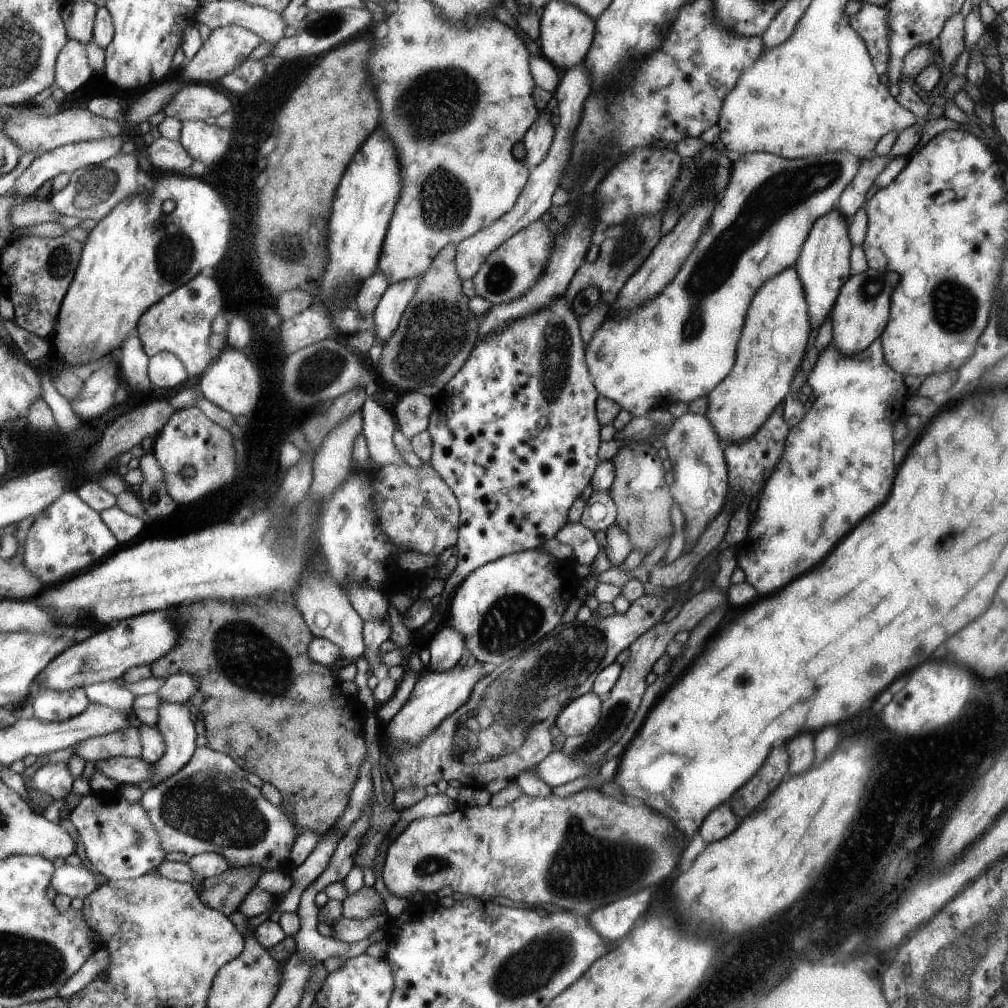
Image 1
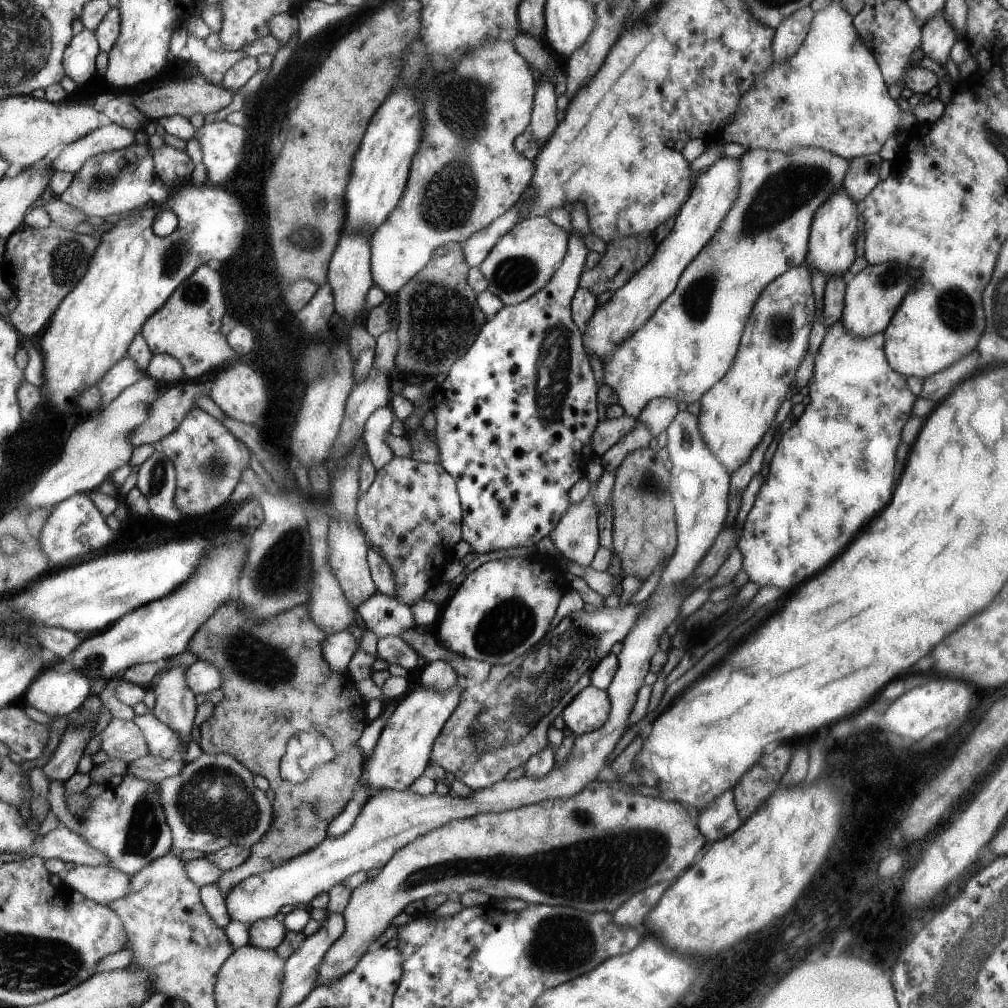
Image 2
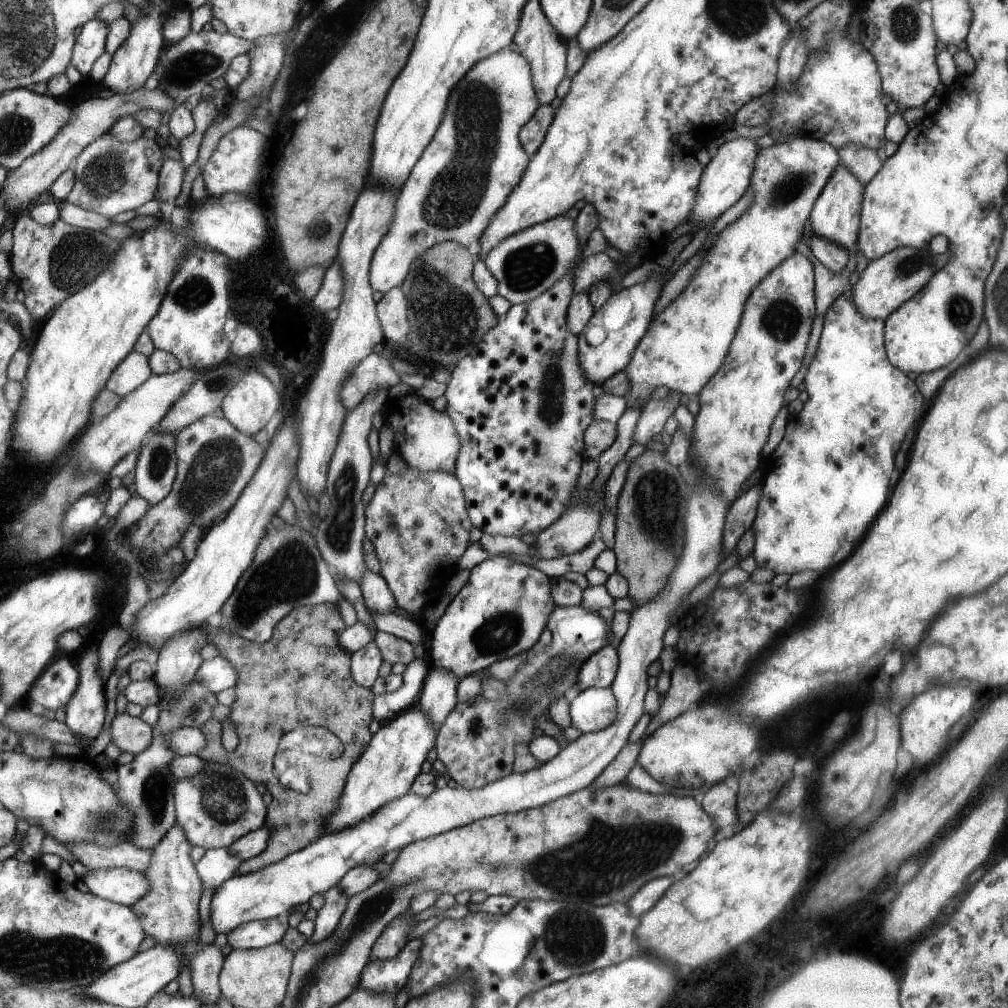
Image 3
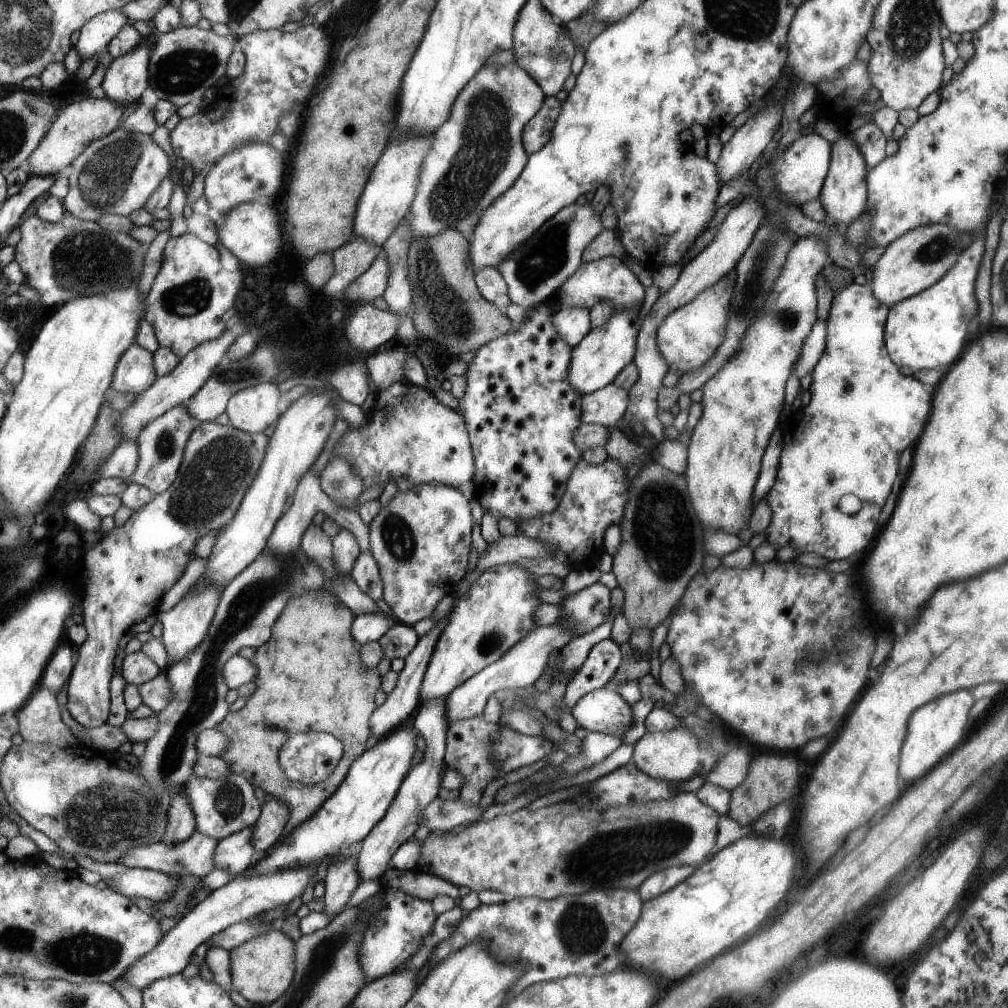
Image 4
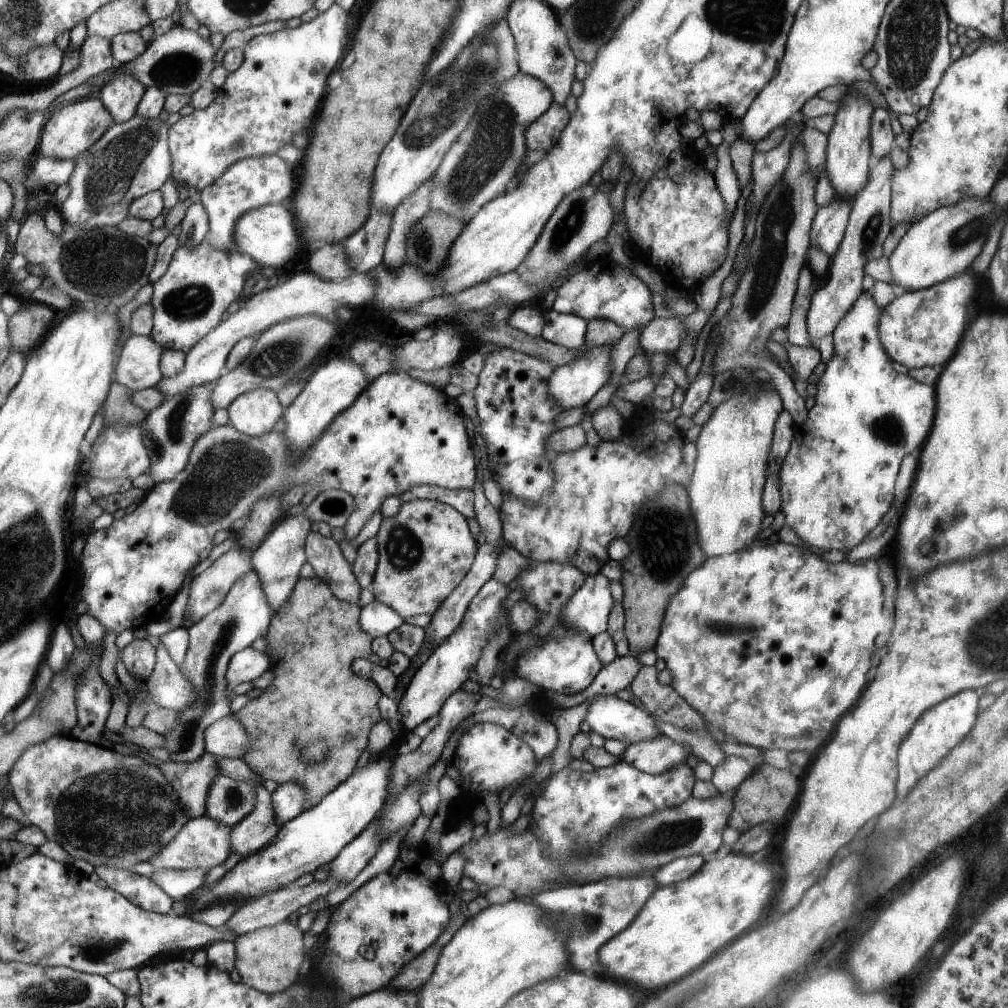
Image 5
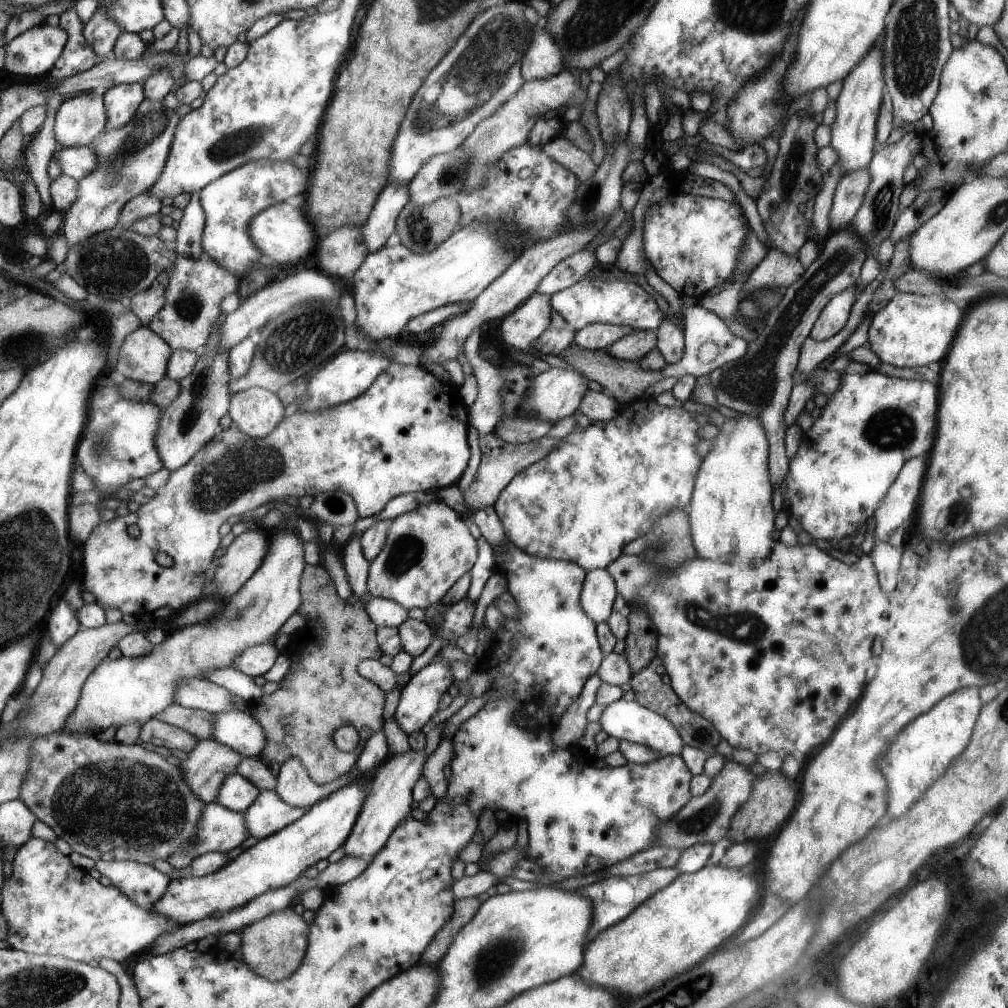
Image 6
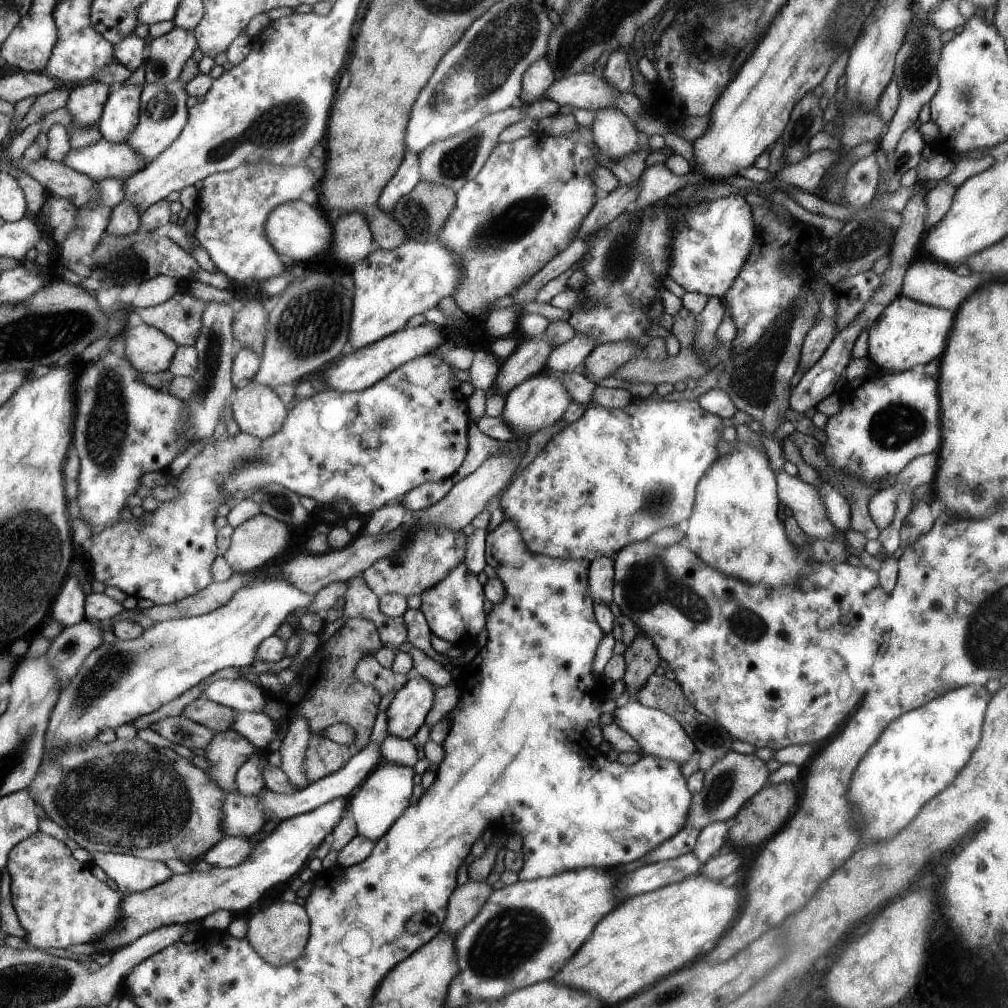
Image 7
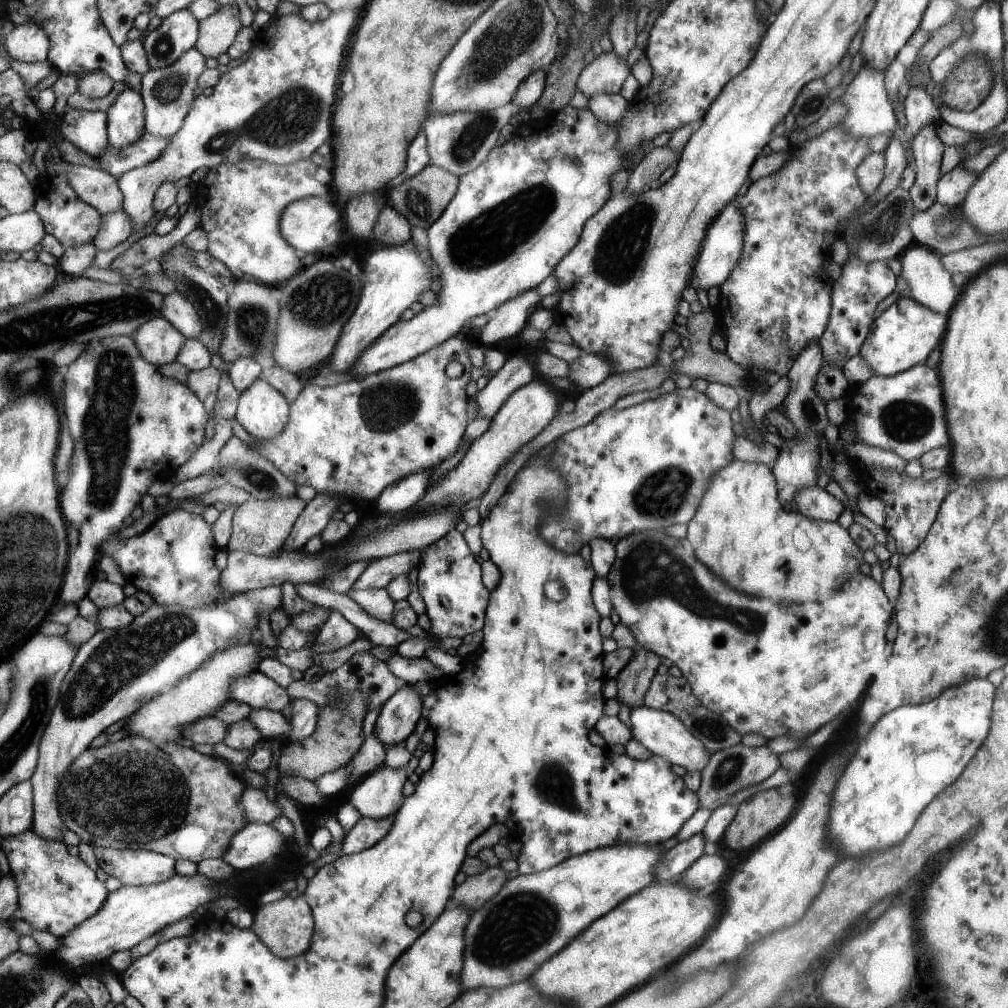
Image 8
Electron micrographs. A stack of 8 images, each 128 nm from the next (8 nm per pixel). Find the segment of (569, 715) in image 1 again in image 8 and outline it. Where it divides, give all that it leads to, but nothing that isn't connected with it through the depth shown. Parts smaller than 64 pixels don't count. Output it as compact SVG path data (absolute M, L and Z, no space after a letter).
M645 705L632 707L630 721L633 739L638 740L642 746L646 746L652 752L652 755L666 758L673 766L680 766L687 772L702 772L709 765L709 761L712 759L709 750L672 713L650 709Z

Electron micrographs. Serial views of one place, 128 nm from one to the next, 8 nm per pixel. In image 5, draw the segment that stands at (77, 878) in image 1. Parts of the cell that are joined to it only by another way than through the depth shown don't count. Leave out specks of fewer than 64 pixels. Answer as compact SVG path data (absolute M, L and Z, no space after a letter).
M204 867L188 870L156 869L149 877L177 902L200 889L206 880L207 873Z

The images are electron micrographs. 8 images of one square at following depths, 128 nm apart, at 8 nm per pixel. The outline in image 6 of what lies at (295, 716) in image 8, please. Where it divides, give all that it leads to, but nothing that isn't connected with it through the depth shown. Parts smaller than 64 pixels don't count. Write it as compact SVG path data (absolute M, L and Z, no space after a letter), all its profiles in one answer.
M298 757L286 759L281 764L277 775L275 791L289 805L295 807L310 807L340 787L359 778L357 771L352 771L340 776L335 781L326 784L316 784L302 761Z

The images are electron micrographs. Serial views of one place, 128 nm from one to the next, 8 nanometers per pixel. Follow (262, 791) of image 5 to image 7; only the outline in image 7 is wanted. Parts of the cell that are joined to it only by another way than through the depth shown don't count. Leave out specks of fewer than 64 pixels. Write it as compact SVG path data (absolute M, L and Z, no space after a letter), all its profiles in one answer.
M369 741L369 743L357 755L354 755L348 763L332 775L325 776L317 781L311 782L306 788L285 795L284 793L266 792L259 797L259 805L264 811L267 822L272 818L284 819L314 810L336 797L350 798L358 789L361 782L382 762L381 746Z

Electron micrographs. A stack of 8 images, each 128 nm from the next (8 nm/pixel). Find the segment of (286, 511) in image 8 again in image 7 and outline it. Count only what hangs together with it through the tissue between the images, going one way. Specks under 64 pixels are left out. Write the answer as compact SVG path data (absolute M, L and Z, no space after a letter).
M259 513L248 518L233 530L230 548L223 556L231 565L233 571L236 572L268 566L288 548L293 533L288 523L276 520L267 514Z

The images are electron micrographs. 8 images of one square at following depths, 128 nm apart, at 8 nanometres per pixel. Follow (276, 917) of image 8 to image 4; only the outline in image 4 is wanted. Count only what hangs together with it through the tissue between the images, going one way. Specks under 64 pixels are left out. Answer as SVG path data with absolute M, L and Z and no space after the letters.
M275 928L272 932L240 944L230 951L232 988L238 990L251 1004L268 1006L280 999L292 986L296 975L296 942Z

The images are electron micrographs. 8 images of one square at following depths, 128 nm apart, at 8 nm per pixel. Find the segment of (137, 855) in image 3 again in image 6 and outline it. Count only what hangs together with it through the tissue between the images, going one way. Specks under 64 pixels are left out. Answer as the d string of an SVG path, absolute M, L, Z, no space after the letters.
M214 800L205 806L197 822L197 840L190 849L178 849L166 860L175 868L186 868L198 855L226 851L242 845L249 837L245 813L236 812Z

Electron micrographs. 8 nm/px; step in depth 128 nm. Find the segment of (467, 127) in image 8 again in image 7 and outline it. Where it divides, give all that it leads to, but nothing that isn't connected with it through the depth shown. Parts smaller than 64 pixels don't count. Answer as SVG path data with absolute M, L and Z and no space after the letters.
M544 97L533 103L517 103L492 115L485 116L468 130L460 131L449 139L440 139L436 143L430 143L424 151L419 152L421 158L420 181L434 186L444 185L457 193L464 184L472 180L482 170L490 153L499 143L498 136L506 127L524 118L539 120L556 115L560 107L557 102Z

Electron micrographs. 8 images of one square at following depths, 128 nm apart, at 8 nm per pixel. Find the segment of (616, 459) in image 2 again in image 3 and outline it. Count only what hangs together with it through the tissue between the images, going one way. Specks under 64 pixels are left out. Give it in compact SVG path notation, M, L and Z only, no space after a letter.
M669 392L666 398L660 398L660 400L651 398L650 402L640 412L638 424L634 426L632 444L638 443L646 448L654 436L661 434L666 421L674 414L680 397L680 392Z

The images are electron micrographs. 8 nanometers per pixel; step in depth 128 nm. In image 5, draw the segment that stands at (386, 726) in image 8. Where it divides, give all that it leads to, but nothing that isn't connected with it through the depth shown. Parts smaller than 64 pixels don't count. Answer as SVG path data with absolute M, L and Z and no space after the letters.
M494 578L485 582L469 602L459 627L444 644L436 646L426 662L415 670L398 705L401 723L406 732L414 730L418 724L422 724L424 720L428 720L434 714L439 714L438 710L443 707L442 704L446 702L446 699L468 680L472 666L476 665L480 658L490 629L494 628L502 618L507 620L506 625L509 626L509 612L512 611L512 608L507 606L506 610L502 612L502 604L509 594L504 583Z

